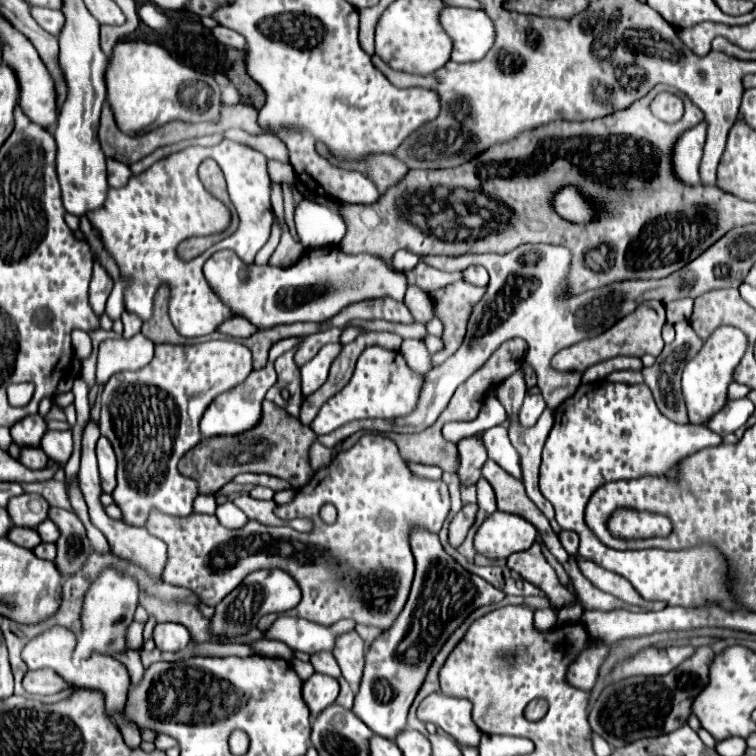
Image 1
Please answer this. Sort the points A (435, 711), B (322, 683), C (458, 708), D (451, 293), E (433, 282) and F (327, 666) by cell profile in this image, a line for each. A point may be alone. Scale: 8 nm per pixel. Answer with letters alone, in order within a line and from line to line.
A C
B
D
E
F

